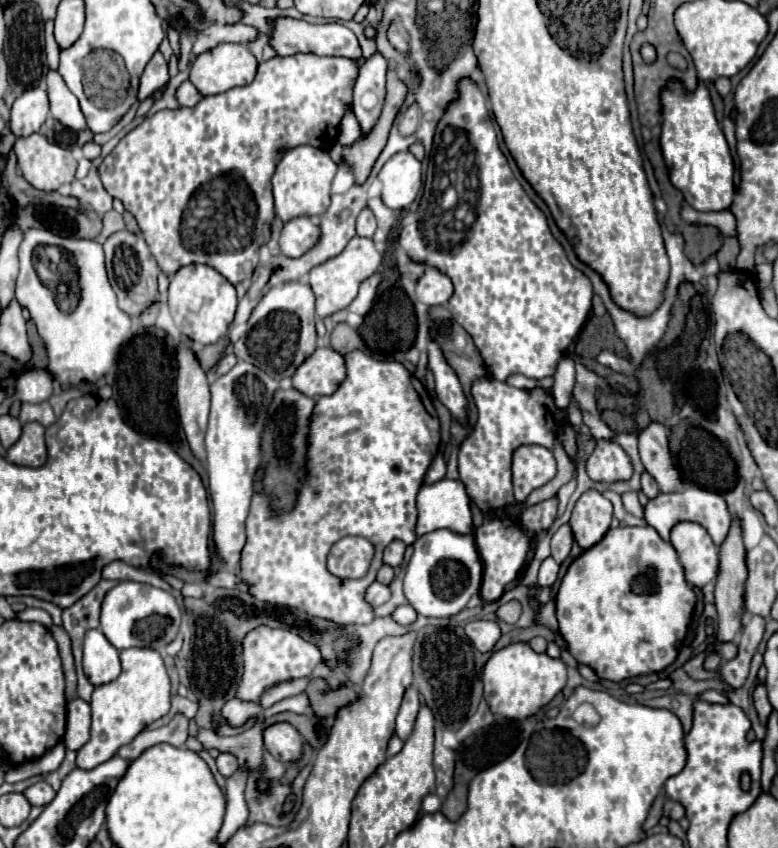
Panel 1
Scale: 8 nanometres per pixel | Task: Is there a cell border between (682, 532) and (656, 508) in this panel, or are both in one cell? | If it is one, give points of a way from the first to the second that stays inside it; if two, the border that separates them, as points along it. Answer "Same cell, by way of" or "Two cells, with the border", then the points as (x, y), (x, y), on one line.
Two cells, with the border (669, 541), (670, 532), (674, 524), (681, 521), (696, 522), (696, 524), (700, 524), (700, 526), (703, 526), (708, 531), (713, 543), (719, 549)

